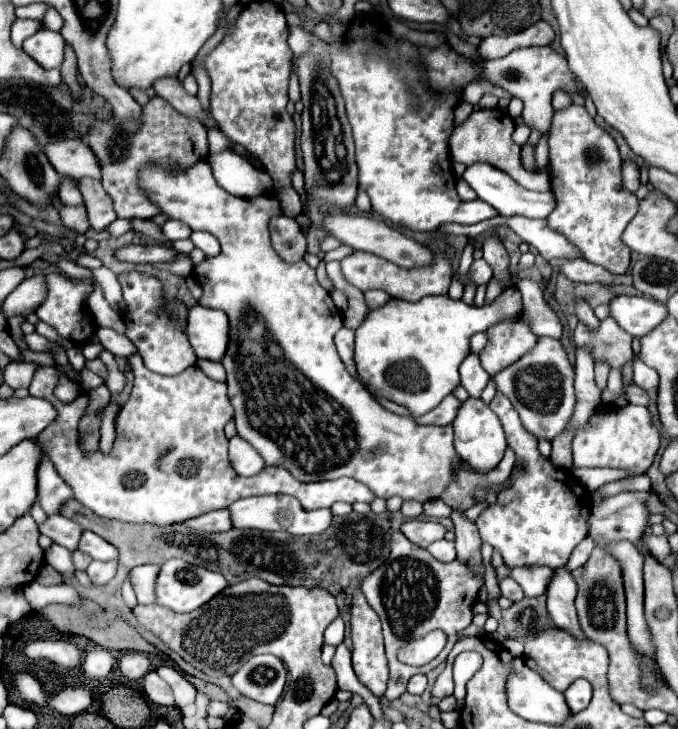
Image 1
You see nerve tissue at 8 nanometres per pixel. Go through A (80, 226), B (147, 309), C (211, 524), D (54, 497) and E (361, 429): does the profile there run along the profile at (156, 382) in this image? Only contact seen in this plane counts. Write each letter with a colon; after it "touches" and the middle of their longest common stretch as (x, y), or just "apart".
A: apart
B: touches (160, 373)
C: touches (205, 513)
D: touches (59, 474)
E: touches (322, 480)

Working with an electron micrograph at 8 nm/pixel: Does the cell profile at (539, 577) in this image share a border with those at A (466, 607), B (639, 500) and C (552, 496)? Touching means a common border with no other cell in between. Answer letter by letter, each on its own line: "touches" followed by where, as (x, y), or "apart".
A: apart
B: apart
C: touches (532, 565)

